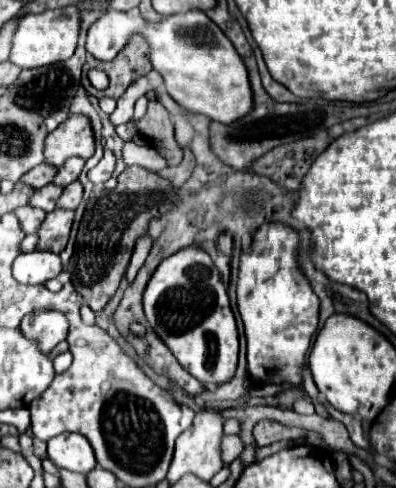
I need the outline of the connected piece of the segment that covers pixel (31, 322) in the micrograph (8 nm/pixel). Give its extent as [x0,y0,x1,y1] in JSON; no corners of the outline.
[21,310,69,352]

